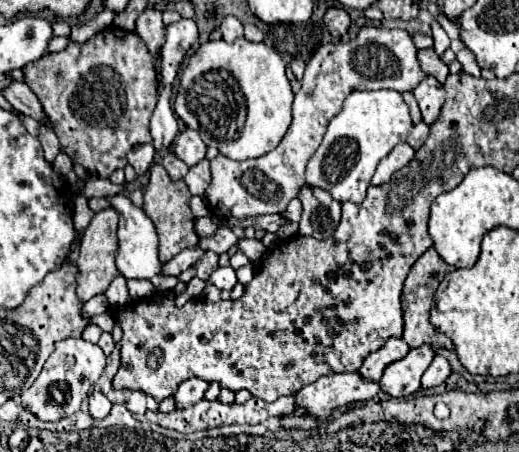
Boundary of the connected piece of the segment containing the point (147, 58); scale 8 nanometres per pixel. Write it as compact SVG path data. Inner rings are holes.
M111 24L83 44L69 42L65 50L49 52L43 58L23 66L23 74L25 84L43 106L47 126L51 126L61 142L61 152L65 152L73 164L81 164L91 174L109 178L113 170L127 166L127 152L133 146L153 140L149 132L149 118L157 104L155 58L135 32L127 32Z

